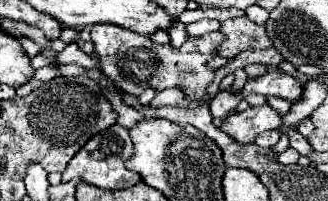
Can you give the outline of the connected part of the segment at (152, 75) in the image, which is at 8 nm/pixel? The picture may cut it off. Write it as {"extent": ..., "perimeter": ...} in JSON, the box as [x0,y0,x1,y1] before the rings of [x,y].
{"extent":[91,26,223,102],"perimeter":[[[91,26],[91,42],[101,60],[101,72],[113,80],[113,84],[129,94],[139,96],[147,86],[159,90],[181,86],[191,102],[203,102],[205,90],[213,80],[213,70],[205,66],[207,60],[215,58],[217,46],[223,42],[221,32],[211,32],[199,38],[187,38],[181,48],[171,48],[169,44],[155,44],[149,36],[133,34],[121,26]]]}

